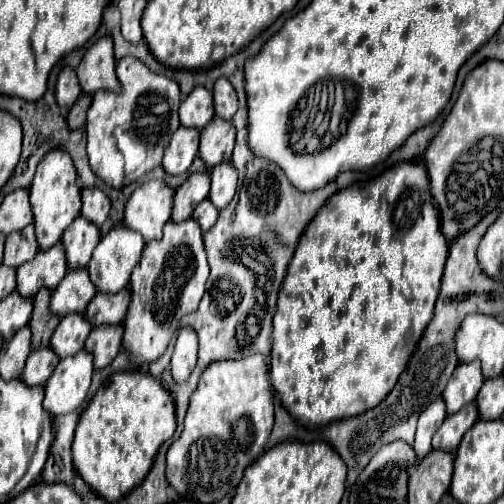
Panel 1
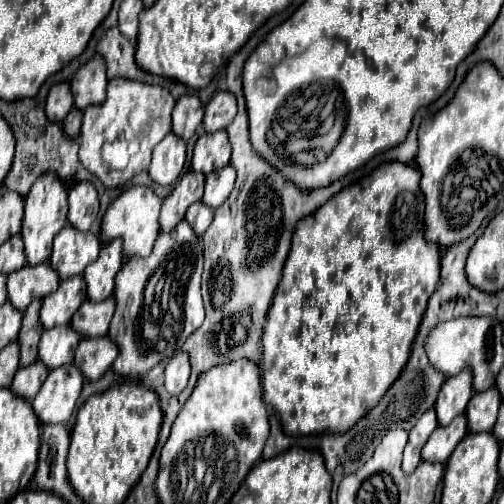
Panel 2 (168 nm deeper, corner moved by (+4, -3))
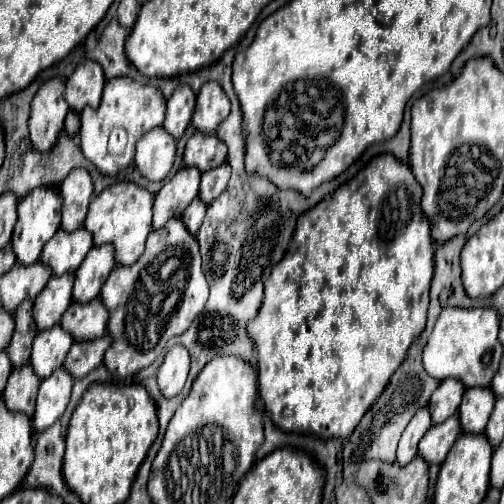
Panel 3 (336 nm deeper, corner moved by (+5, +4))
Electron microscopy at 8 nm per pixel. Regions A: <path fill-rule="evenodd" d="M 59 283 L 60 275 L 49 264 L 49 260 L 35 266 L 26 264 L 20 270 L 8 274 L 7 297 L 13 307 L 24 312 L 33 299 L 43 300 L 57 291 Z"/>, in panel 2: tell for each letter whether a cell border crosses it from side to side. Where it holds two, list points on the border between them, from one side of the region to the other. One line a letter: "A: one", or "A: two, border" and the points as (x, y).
A: one

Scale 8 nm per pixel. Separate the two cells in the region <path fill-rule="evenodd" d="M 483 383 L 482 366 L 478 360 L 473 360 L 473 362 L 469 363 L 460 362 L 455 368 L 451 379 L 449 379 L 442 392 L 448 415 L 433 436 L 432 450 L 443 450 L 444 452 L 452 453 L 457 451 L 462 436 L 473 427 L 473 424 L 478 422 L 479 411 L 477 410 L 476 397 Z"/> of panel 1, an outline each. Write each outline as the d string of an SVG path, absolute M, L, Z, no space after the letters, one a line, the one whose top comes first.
M478 360L460 362L442 392L447 414L459 412L466 404L476 403L477 393L483 383L482 366Z
M476 403L466 404L459 412L447 415L441 427L433 436L432 450L455 453L465 432L478 422L479 411Z

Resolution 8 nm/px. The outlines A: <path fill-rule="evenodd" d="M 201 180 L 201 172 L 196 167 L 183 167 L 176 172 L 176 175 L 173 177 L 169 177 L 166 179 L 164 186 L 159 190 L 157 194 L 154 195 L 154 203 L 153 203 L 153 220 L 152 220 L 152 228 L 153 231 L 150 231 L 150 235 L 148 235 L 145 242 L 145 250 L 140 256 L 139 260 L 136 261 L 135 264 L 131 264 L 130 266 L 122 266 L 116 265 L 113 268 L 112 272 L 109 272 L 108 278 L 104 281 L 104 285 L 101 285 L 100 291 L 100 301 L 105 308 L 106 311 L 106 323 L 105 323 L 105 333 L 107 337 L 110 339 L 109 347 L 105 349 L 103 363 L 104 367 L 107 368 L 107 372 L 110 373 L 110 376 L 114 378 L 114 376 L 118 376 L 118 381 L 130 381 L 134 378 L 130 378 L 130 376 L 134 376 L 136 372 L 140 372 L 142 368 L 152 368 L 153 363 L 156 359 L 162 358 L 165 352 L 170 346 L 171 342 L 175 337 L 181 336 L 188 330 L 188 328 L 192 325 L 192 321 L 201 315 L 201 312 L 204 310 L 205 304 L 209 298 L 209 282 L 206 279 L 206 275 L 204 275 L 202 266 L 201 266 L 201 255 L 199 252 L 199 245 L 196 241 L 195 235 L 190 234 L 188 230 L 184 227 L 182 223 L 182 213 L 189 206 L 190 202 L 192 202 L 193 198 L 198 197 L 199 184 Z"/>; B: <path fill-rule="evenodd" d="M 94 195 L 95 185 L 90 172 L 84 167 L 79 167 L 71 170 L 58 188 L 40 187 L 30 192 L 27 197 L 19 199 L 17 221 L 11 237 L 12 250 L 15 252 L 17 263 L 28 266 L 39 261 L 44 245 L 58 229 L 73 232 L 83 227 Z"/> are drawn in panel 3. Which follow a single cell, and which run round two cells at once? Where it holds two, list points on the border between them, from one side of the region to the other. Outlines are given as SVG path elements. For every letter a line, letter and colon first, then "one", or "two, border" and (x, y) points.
A: two, border (180, 218), (172, 217), (158, 230), (153, 230)
B: two, border (58, 188), (61, 199), (60, 228)

